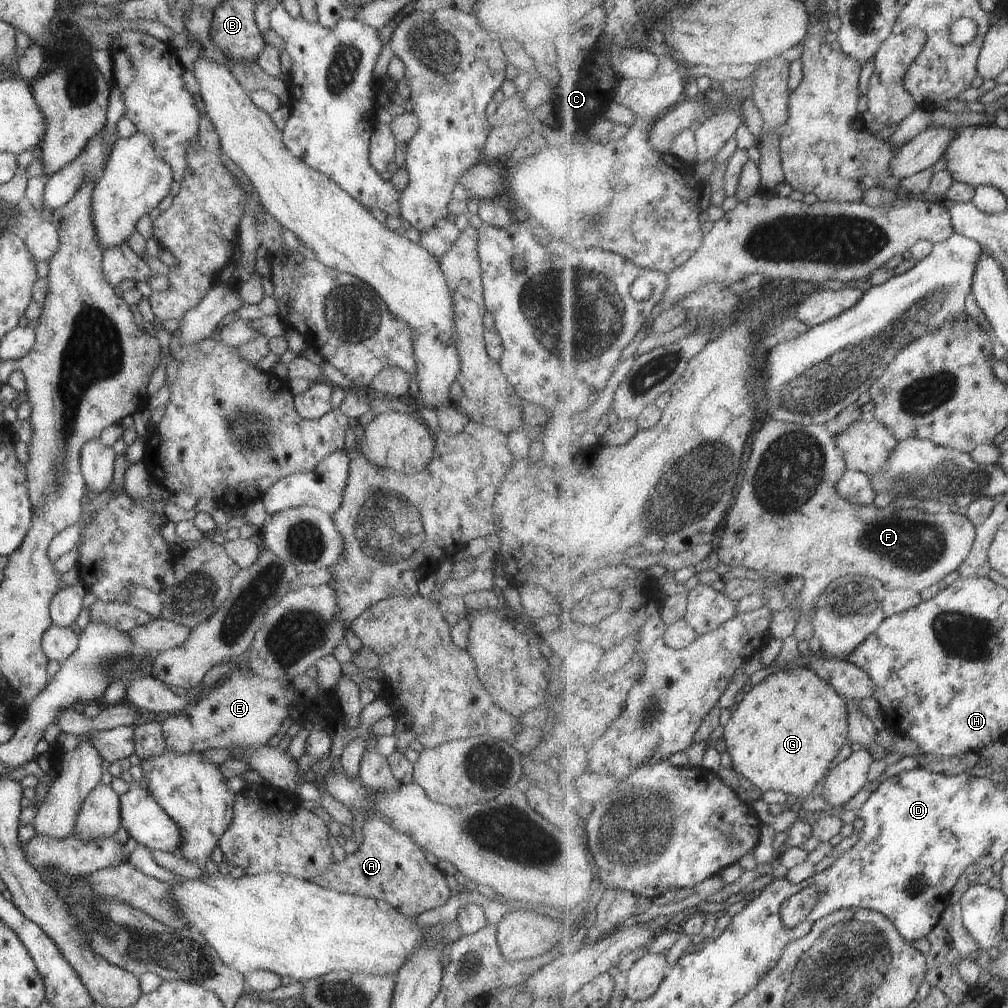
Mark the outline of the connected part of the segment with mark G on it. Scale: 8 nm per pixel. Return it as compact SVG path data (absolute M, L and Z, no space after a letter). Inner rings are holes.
M809 667L805 668L785 668L780 671L775 671L768 675L758 685L755 685L750 691L746 692L742 698L739 706L733 713L731 720L724 726L723 738L726 742L727 752L731 758L731 767L736 772L746 779L748 779L755 787L761 790L762 793L765 791L781 791L791 794L791 796L797 796L798 800L809 796L813 792L813 788L817 786L817 782L821 782L823 778L827 776L827 770L831 768L833 760L837 758L839 750L848 744L849 736L849 723L848 723L848 702L844 696L836 691L828 681L824 681L813 669Z

